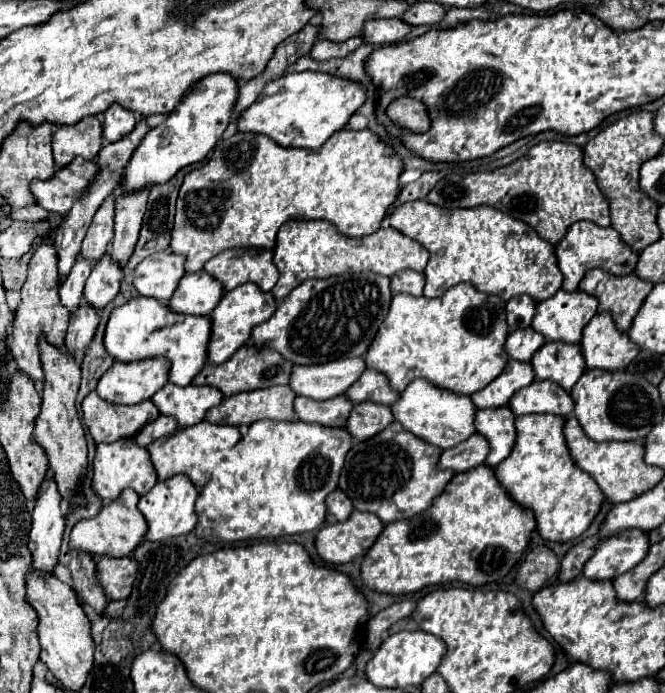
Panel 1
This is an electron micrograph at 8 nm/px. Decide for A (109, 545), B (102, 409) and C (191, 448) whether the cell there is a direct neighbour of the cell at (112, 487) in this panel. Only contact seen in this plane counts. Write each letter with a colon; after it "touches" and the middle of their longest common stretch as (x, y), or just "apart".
A: touches (122, 492)
B: touches (116, 440)
C: touches (151, 464)

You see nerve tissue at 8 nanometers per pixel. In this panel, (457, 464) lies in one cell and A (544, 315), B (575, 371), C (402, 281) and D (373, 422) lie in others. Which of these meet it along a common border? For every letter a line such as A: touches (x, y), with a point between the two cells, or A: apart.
A: apart
B: apart
C: apart
D: apart

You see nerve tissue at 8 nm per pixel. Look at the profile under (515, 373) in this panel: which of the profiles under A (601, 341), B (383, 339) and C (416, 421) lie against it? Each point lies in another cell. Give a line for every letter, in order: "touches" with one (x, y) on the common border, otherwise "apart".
A: apart
B: touches (491, 381)
C: touches (472, 402)

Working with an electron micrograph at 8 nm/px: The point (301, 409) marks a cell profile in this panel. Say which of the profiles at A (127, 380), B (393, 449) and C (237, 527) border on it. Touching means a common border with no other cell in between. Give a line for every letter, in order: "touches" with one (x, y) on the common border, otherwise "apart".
A: apart
B: apart
C: touches (319, 424)

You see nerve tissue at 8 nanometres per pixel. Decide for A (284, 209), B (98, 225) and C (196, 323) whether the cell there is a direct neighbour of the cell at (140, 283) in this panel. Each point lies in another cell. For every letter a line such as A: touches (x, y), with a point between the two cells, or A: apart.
A: touches (181, 256)
B: apart
C: touches (153, 298)

